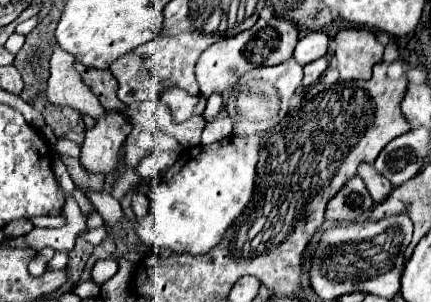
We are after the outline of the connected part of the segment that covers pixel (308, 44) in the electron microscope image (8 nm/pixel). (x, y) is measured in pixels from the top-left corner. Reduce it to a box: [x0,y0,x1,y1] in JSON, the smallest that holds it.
[293,32,329,66]

